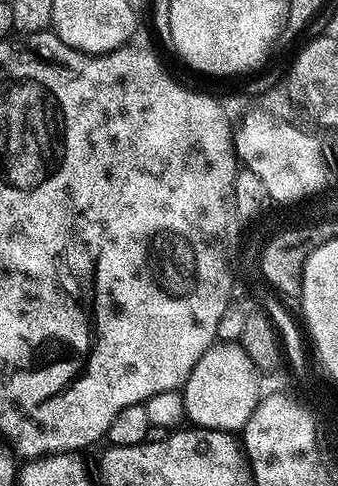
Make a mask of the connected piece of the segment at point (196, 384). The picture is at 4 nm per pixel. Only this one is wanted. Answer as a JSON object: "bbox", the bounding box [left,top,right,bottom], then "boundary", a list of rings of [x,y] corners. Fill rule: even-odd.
{"bbox":[181,342,261,433],"boundary":[[[216,342],[193,366],[189,378],[181,389],[185,398],[187,420],[196,428],[208,428],[218,432],[238,433],[249,422],[253,410],[259,404],[261,373],[245,354],[242,343]]]}

